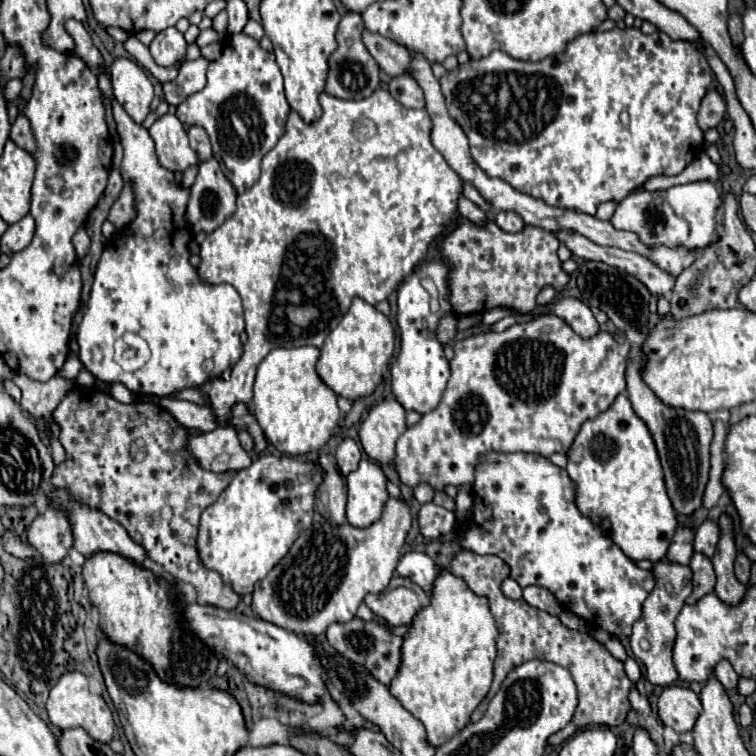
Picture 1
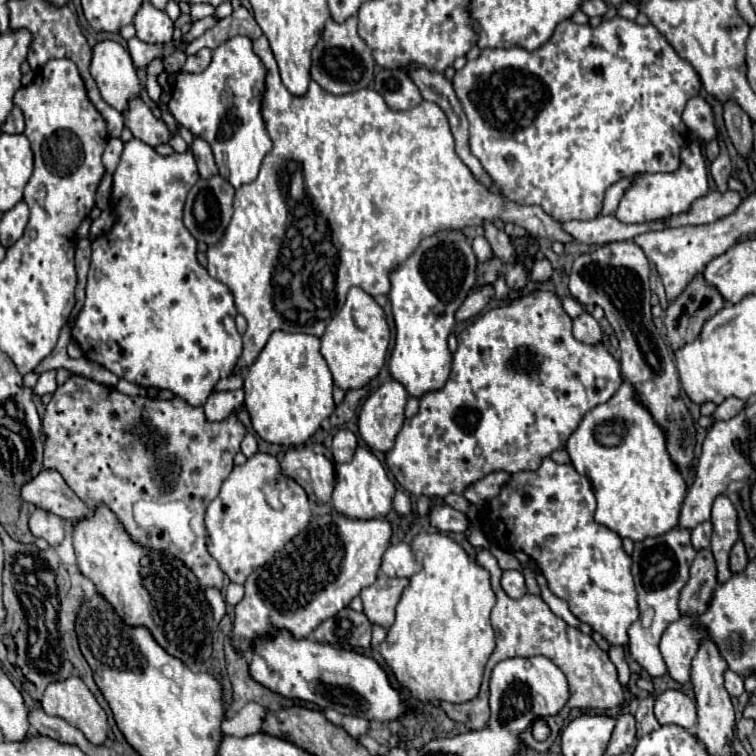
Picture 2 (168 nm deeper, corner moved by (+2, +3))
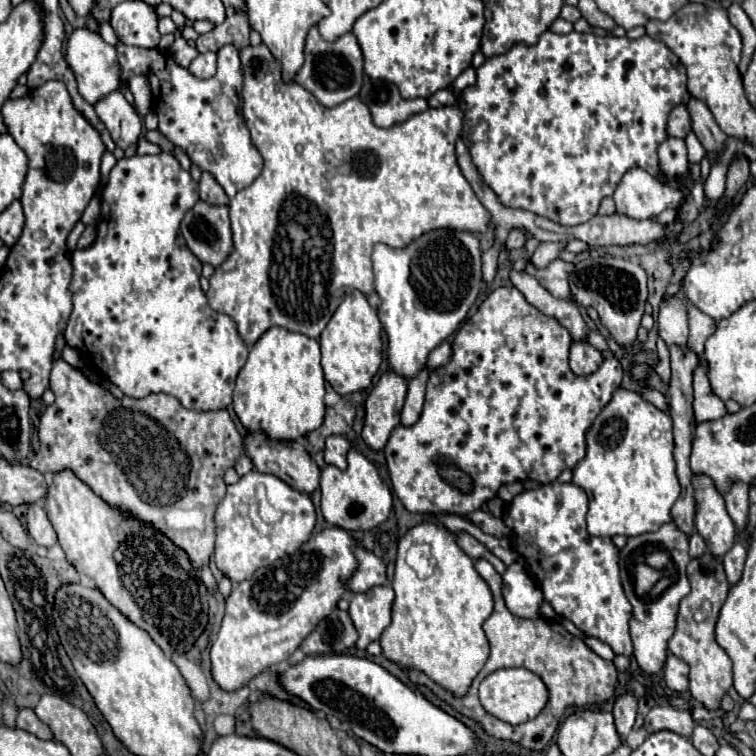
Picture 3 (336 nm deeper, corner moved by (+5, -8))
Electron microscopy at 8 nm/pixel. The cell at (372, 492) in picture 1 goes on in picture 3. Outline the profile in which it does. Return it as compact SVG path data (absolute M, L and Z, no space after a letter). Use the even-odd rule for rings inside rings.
M349 450L347 454L347 468L339 470L331 464L327 464L321 470L321 512L325 520L331 526L343 528L347 532L357 532L357 530L371 530L383 524L391 512L393 496L387 484L381 480L379 470L373 462L369 462L361 452Z

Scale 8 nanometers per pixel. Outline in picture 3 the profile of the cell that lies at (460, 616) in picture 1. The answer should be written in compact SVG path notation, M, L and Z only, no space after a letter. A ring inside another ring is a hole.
M421 522L409 528L397 542L395 578L391 586L395 590L391 606L393 620L381 634L383 654L403 668L425 672L439 686L461 698L489 658L489 642L481 628L493 612L487 582L477 574L473 560L461 550L451 530L441 524ZM413 544L429 544L437 560L433 574L427 578L419 578L415 570L405 564L405 552Z

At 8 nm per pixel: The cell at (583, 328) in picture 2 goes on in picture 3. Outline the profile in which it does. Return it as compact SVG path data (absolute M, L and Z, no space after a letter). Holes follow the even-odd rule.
M573 342L569 362L571 362L571 372L575 372L575 376L589 376L603 362L603 354L587 342Z

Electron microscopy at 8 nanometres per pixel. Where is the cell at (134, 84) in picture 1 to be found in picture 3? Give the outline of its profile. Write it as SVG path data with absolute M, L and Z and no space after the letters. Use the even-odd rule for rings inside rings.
M75 28L71 36L67 38L67 48L65 48L65 60L69 68L75 74L79 94L89 102L95 104L103 96L107 96L113 90L121 88L121 76L119 76L119 64L117 64L117 52L113 46L109 46L99 32L93 32L89 28Z

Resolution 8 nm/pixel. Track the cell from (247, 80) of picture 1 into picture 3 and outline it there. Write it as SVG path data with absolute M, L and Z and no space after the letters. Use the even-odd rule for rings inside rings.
M117 44L117 64L121 68L121 80L129 80L143 74L151 86L153 112L159 118L159 132L179 146L193 164L209 172L233 198L241 188L249 186L263 168L263 158L251 144L249 130L241 114L239 90L243 86L239 50L231 44L217 52L217 74L207 80L199 80L187 68L179 66L171 54L159 48L135 48ZM163 64L163 66L159 66Z

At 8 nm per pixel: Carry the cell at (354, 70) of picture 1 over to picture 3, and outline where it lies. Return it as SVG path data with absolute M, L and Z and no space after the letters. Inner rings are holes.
M309 28L305 40L305 62L295 74L295 82L309 90L323 106L337 106L353 96L357 96L363 82L363 54L357 38L349 32L335 42L325 42L317 28Z

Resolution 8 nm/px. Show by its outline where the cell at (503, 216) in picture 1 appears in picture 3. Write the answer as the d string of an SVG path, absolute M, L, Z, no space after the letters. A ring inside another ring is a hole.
M511 230L505 246L507 246L509 250L513 250L513 248L521 248L521 246L525 244L525 240L527 240L527 238L529 238L529 236L527 236L523 230Z

